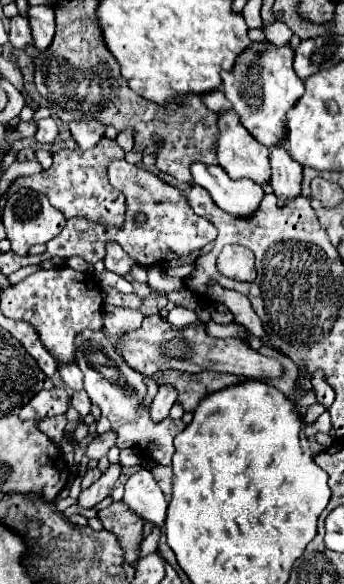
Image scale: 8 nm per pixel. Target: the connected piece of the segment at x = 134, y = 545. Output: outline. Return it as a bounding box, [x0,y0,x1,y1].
[98,501,144,561]

